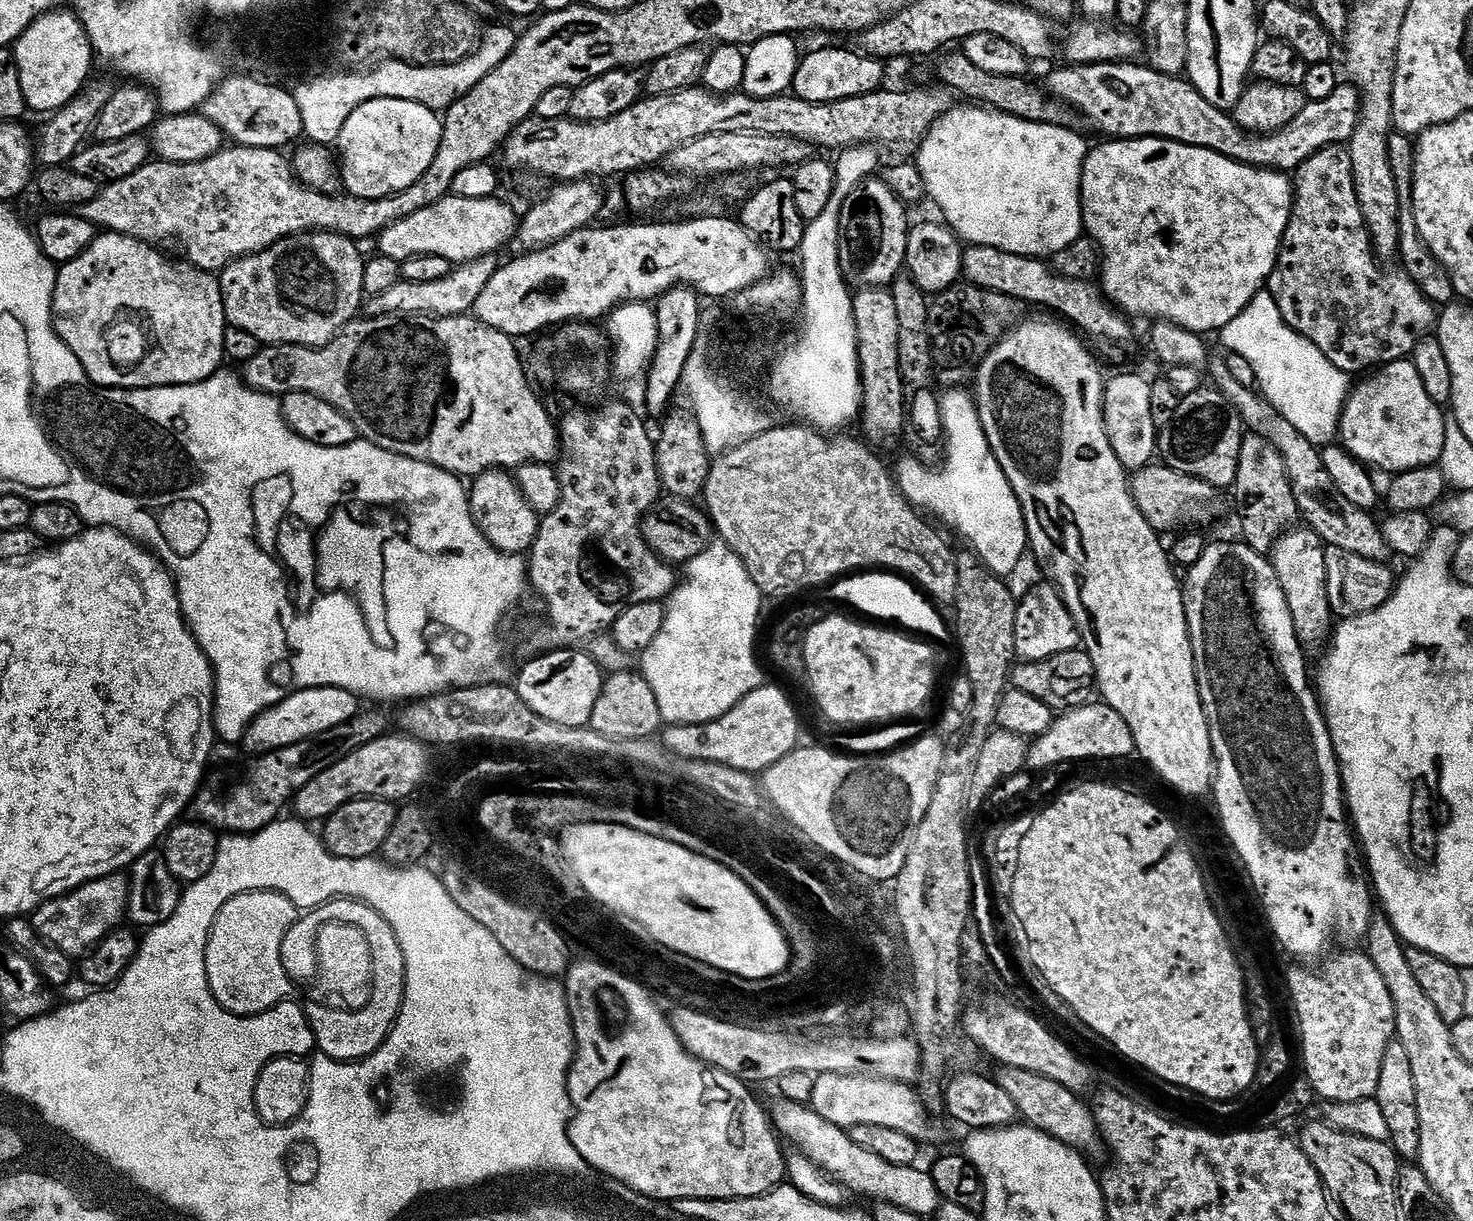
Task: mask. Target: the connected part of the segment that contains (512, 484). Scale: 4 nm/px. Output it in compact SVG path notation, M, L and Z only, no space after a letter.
M493 470L475 477L470 484L470 503L472 517L480 533L497 552L524 554L531 549L536 538L538 514L526 502L515 479L507 471Z

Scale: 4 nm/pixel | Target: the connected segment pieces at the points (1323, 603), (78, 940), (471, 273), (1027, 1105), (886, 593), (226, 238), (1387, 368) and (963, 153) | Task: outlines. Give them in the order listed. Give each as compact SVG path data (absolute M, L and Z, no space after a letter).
M1296 526L1285 531L1272 545L1272 569L1280 583L1286 606L1290 606L1296 636L1301 645L1316 644L1333 631L1334 613L1328 601L1326 586L1326 545L1313 528Z
M123 871L91 880L53 900L47 900L31 913L34 930L52 948L69 958L80 958L125 923L128 910L128 876Z
M492 258L469 260L468 263L453 267L448 276L432 282L410 282L401 279L400 283L390 286L386 294L371 297L363 305L365 317L385 316L388 312L401 314L419 314L421 316L463 316L471 313L478 302L478 294L486 290L486 282L494 278L498 267L497 261Z
M1001 1067L999 1069L998 1083L1006 1094L1014 1101L1017 1113L1024 1116L1031 1127L1037 1128L1052 1136L1058 1142L1062 1142L1081 1154L1089 1154L1096 1147L1101 1147L1102 1137L1100 1129L1096 1127L1096 1118L1091 1107L1083 1104L1081 1097L1072 1092L1066 1086L1054 1082L1050 1078L1042 1078L1042 1074L1034 1074L1030 1070L1018 1070L1017 1068Z
M868 570L863 574L852 574L847 578L837 579L831 588L834 599L845 600L846 603L853 604L858 611L868 615L865 617L873 621L891 622L909 633L919 634L933 641L944 640L950 636L949 625L947 628L943 618L936 613L937 605L915 583L909 582L899 574L889 574L884 570Z
M228 146L214 155L208 156L205 160L199 160L193 164L170 164L167 162L149 162L143 164L130 178L122 178L113 184L103 185L100 193L90 202L86 202L80 209L78 215L86 218L86 222L94 222L97 229L117 232L123 236L132 236L136 240L151 241L153 245L164 246L167 240L180 240L180 248L184 251L183 259L194 267L200 268L203 272L219 273L221 270L233 264L235 260L243 260L246 256L255 256L257 252L265 252L270 246L274 246L287 236L303 236L305 232L336 232L339 236L347 236L357 242L363 242L367 236L375 237L384 231L380 224L380 203L377 200L367 200L341 194L331 196L319 192L316 188L310 188L303 181L297 179L295 171L290 163L289 157L283 151L275 148L242 148L239 146Z
M1411 359L1383 365L1364 379L1368 378L1351 389L1340 415L1338 440L1344 451L1361 464L1381 468L1387 474L1435 465L1442 454L1445 413L1426 394Z
M957 106L950 109L926 134L914 156L916 169L922 174L922 182L926 182L927 199L933 200L940 207L943 223L956 233L965 245L990 246L998 250L1006 250L1010 254L1019 256L1034 256L1037 258L1050 258L1058 250L1066 250L1070 242L1079 240L1084 232L1084 219L1080 205L1080 179L1084 169L1084 159L1088 157L1090 144L1072 128L1062 128L1059 124L1035 124L1029 120L1019 120L1013 116L1006 116L1003 112L989 110L984 106Z

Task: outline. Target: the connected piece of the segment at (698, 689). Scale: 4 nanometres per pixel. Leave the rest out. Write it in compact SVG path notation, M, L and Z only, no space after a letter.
M723 542L715 543L709 543L693 560L683 565L684 581L676 589L673 587L667 597L664 604L664 621L662 622L662 628L658 630L658 638L654 638L654 642L650 642L650 646L639 657L639 671L650 686L650 690L654 690L654 699L658 701L661 721L668 726L673 724L709 724L714 722L718 718L725 716L738 701L746 698L746 694L750 694L755 688L759 688L765 683L764 672L760 669L759 662L756 661L756 623L760 620L762 593L760 593L758 586L750 578L746 566L738 558L736 551Z

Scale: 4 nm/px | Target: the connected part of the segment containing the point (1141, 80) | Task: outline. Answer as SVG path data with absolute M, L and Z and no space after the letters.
M1140 62L1067 67L1049 74L1047 91L1073 113L1081 112L1098 131L1105 132L1105 137L1137 140L1139 136L1157 136L1177 140L1214 150L1231 160L1253 164L1255 168L1271 168L1285 174L1295 173L1318 150L1351 140L1360 117L1359 92L1351 86L1339 86L1325 101L1305 103L1302 114L1282 126L1282 130L1267 134L1246 132L1229 113L1218 110L1218 106L1210 106L1196 87L1180 76L1155 72Z

